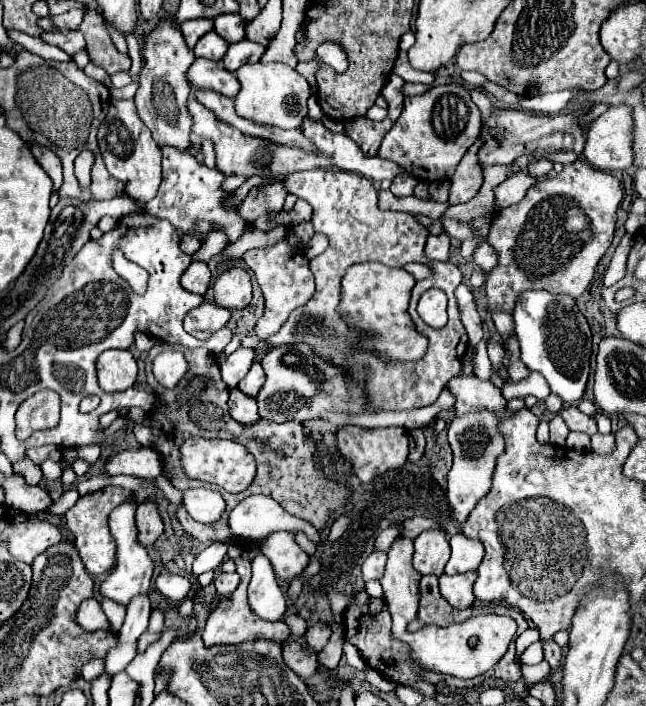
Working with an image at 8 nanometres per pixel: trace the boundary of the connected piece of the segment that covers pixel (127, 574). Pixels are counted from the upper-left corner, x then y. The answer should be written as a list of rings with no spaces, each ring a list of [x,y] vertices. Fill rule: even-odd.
[[[136,497],[128,503],[120,503],[120,507],[116,507],[110,517],[108,517],[108,525],[110,525],[110,533],[116,541],[116,567],[112,569],[112,573],[106,577],[106,581],[100,585],[100,591],[104,597],[110,597],[122,605],[128,605],[132,597],[140,595],[140,593],[148,593],[150,589],[150,579],[154,573],[154,563],[146,551],[146,547],[142,547],[138,543],[138,529],[134,523],[134,513],[136,513],[138,501]]]

